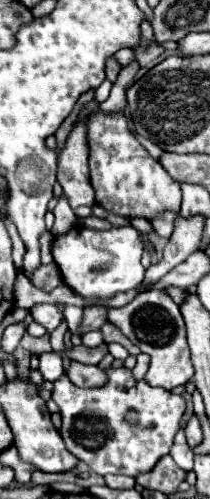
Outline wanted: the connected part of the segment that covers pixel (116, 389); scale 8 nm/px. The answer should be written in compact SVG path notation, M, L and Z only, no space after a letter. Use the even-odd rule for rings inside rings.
M105 368L107 384L97 388L79 388L65 374L53 382L51 400L59 406L63 416L61 438L67 450L83 460L93 472L137 476L153 468L153 464L169 454L169 446L185 414L185 398L169 390L153 388L145 380L135 380L129 368ZM135 408L139 412L139 426L129 430L125 412Z

